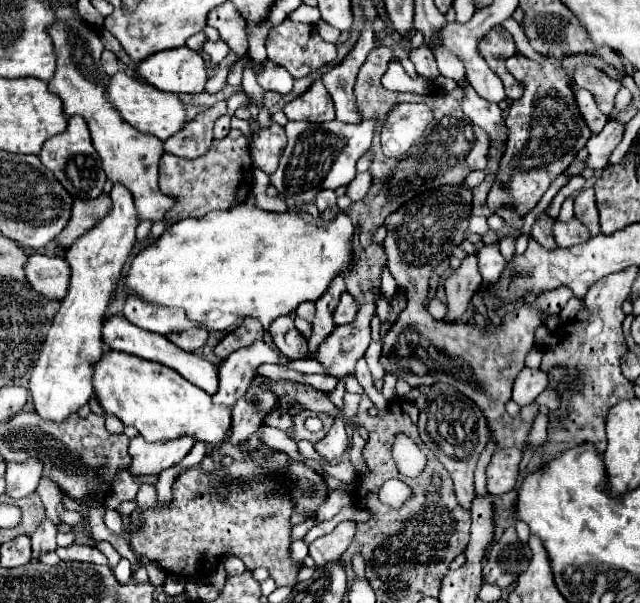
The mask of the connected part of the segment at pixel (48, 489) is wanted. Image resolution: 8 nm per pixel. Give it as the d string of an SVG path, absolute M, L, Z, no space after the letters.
M40 479L40 485L36 489L42 503L46 505L46 511L56 511L58 503L62 501L62 495L56 491L56 485L50 483L50 479Z

